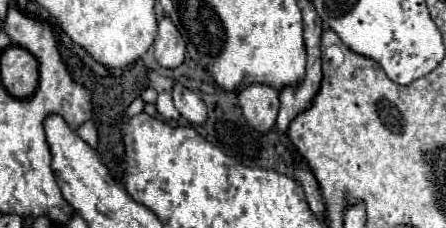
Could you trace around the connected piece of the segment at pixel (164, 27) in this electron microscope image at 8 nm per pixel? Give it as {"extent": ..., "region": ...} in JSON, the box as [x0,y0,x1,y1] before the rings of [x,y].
{"extent":[154,17,186,69],"region":[[[168,17],[158,23],[158,37],[154,41],[154,57],[158,65],[176,69],[186,57],[186,43]]]}

